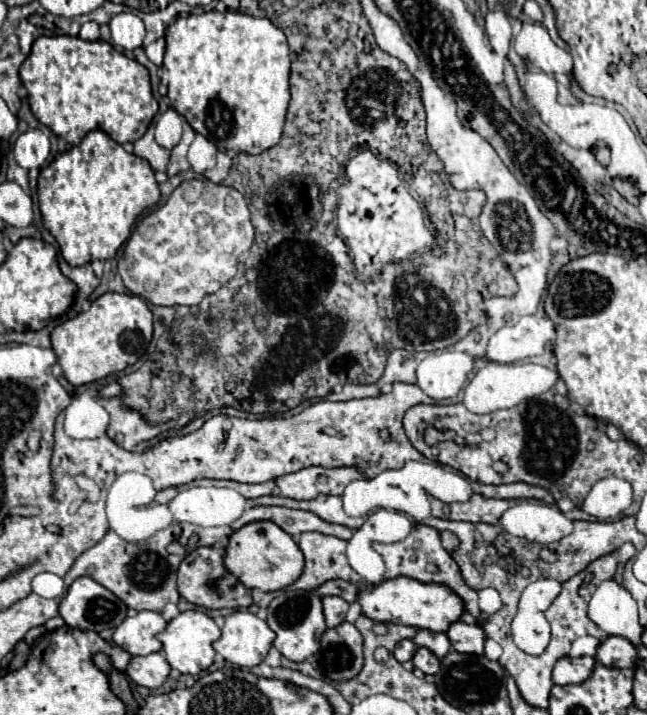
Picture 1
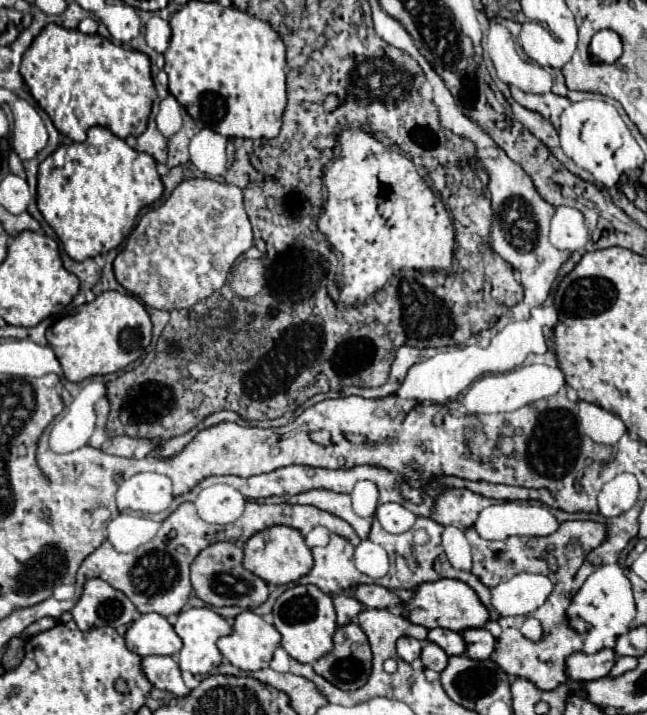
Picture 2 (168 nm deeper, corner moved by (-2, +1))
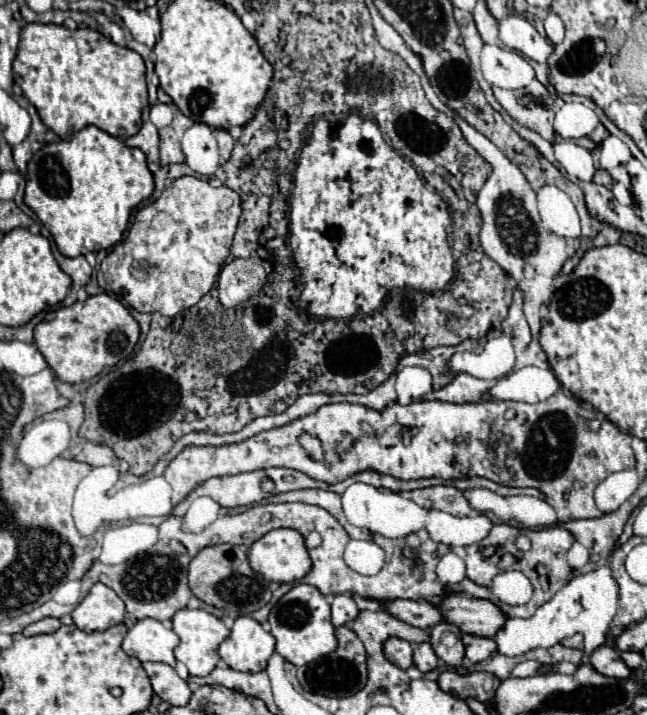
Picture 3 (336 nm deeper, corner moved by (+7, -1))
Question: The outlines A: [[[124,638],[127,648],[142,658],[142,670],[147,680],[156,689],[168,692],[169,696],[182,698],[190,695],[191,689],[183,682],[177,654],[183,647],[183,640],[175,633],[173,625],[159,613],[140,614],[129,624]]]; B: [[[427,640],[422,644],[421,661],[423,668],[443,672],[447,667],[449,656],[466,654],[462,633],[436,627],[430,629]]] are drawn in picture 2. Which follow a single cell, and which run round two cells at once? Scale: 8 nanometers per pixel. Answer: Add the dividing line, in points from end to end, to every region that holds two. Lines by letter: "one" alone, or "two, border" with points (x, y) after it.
A: two, border (176, 657), (173, 655), (149, 655), (142, 658)
B: two, border (426, 641), (431, 640), (434, 642), (448, 656)

